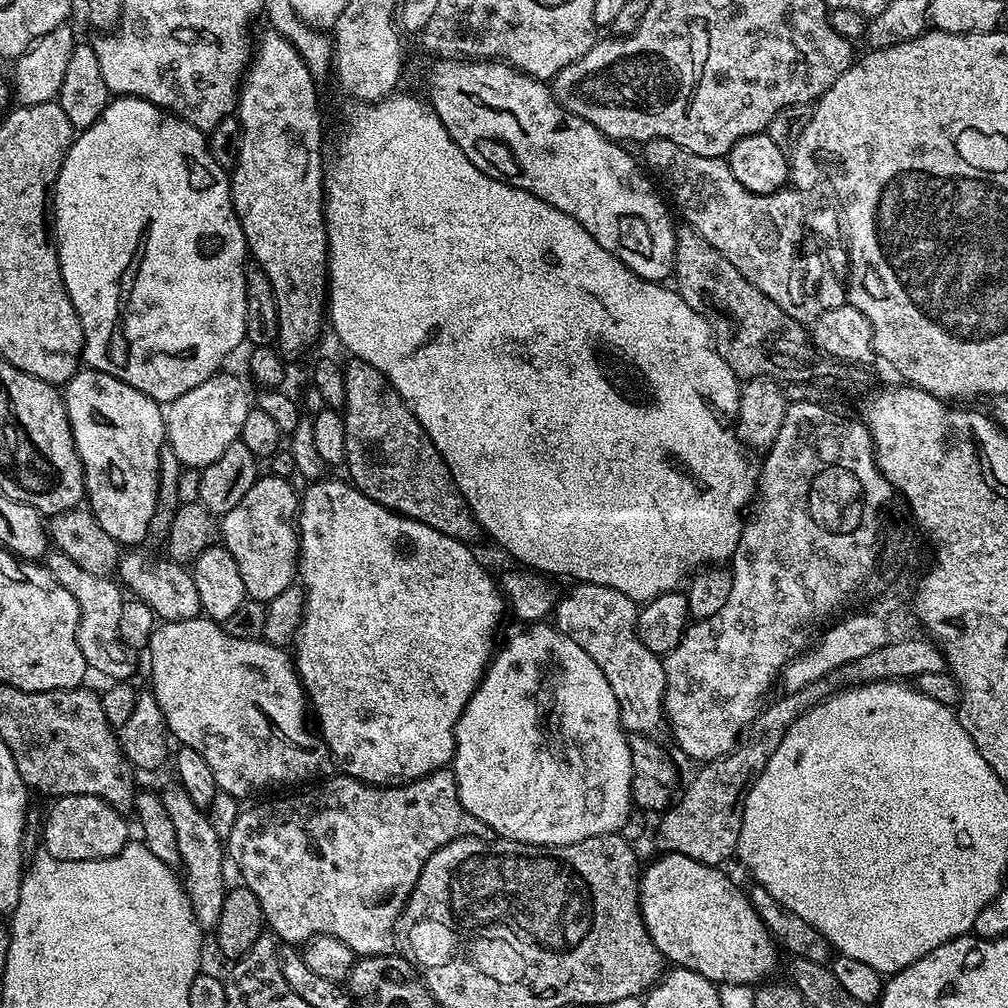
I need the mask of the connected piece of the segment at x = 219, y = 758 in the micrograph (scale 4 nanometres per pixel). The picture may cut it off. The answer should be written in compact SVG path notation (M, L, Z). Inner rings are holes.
M197 618L195 620L170 620L157 623L156 629L152 631L152 637L146 649L148 660L152 663L152 684L150 691L156 695L158 706L162 706L164 721L168 724L169 733L173 737L180 739L179 743L186 748L198 750L202 758L214 770L217 789L221 793L243 798L243 796L252 796L255 792L264 792L267 788L284 788L287 784L300 784L303 780L316 780L328 778L333 775L334 761L332 754L328 750L327 744L315 731L312 732L304 725L304 708L306 712L306 693L304 686L296 674L296 666L291 655L287 656L284 648L273 648L272 645L259 640L239 640L238 638L229 638L224 633L223 627L215 620L207 618Z

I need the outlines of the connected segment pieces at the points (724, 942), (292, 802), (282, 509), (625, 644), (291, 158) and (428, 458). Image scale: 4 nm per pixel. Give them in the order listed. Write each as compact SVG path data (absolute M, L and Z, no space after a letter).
M669 852L659 857L640 874L640 913L646 930L658 946L665 961L682 968L693 968L713 984L759 985L767 981L776 968L778 945L766 930L762 918L748 899L748 893L739 888L719 867L703 864L694 858L686 858L677 852Z
M452 770L431 772L429 776L395 788L378 788L375 784L363 784L361 780L343 774L325 779L320 786L317 792L304 792L301 796L284 796L281 800L268 800L257 808L246 809L245 812L243 809L237 815L234 826L226 833L226 856L238 864L244 879L243 887L248 888L254 894L254 898L258 898L264 923L277 941L288 946L303 946L316 936L333 936L346 942L346 946L350 946L350 950L354 950L357 957L389 955L395 949L392 947L395 946L396 940L398 944L398 921L401 919L404 905L408 902L409 894L422 874L422 866L439 848L450 842L461 840L463 836L483 837L486 832L485 826L462 806L456 789L456 774Z
M261 475L246 490L242 502L225 514L218 524L222 547L238 562L244 594L250 600L270 601L293 587L300 562L298 535L298 492L280 476Z
M576 582L571 585L568 593L561 595L556 601L554 609L554 627L557 628L570 642L578 642L594 662L598 662L598 670L606 674L606 682L610 682L610 690L614 690L614 698L618 698L618 710L620 711L620 723L625 732L638 736L657 735L659 728L666 724L664 714L664 687L666 686L666 674L663 659L649 650L637 636L637 614L639 605L637 601L627 598L622 590L610 586L598 584L586 584Z
M266 30L260 36L260 44L255 49L254 55L248 65L248 71L240 85L240 99L238 101L238 119L242 138L238 150L238 162L231 169L232 181L232 205L240 219L240 225L244 231L244 237L248 243L248 251L251 259L259 264L260 269L267 274L274 286L274 298L278 306L278 348L285 357L300 356L320 336L320 323L326 320L326 281L328 279L328 230L324 219L324 177L326 175L326 156L320 153L320 147L324 144L324 128L320 125L320 100L316 97L317 77L306 66L304 59L294 50L294 46L282 34L273 30Z
M355 358L343 365L346 378L346 402L342 409L346 426L346 454L344 464L348 473L347 479L366 498L378 502L383 508L409 516L412 520L422 522L450 538L460 540L469 546L482 536L480 523L470 510L466 498L458 490L442 454L434 446L434 442L426 434L426 430L418 422L418 418L408 409L406 402L394 390L394 386L382 374L382 370L374 370L370 362L362 362Z

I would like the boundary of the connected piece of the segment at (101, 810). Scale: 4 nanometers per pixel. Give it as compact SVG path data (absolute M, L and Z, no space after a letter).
M86 794L77 796L62 796L51 801L52 809L44 820L44 848L49 856L59 860L108 860L117 856L130 842L128 824L125 813L119 812L102 798L94 798Z

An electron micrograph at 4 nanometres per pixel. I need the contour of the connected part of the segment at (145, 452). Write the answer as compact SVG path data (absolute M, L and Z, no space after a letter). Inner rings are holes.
M89 367L68 379L62 395L70 430L74 434L74 446L82 462L86 504L92 517L120 545L140 546L144 539L149 539L148 527L154 514L156 492L160 488L160 454L166 444L166 416L161 405L134 390L134 386Z

